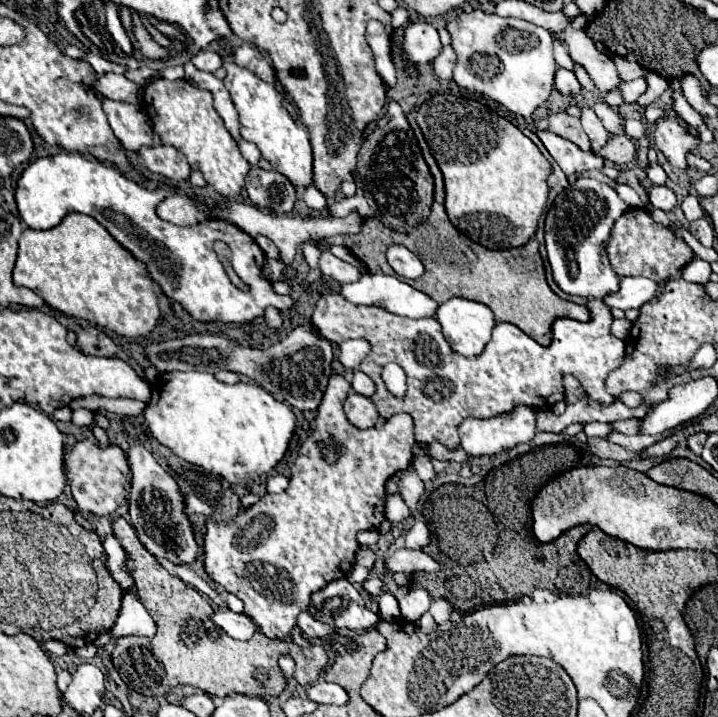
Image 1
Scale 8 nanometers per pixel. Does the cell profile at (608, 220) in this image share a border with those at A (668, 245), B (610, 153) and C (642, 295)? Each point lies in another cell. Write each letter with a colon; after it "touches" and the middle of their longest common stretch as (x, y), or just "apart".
A: touches (608, 242)
B: apart
C: touches (615, 291)

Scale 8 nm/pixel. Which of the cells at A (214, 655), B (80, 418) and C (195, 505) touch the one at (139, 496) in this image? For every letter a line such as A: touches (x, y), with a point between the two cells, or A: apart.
A: touches (144, 545)
B: apart
C: touches (183, 505)

